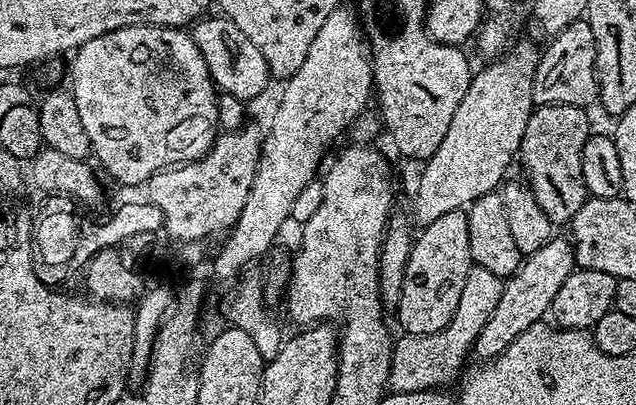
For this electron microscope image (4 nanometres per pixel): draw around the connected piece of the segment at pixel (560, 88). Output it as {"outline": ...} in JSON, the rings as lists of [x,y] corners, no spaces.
{"outline":[[[585,20],[569,24],[550,39],[547,50],[539,55],[537,72],[533,80],[533,100],[540,106],[569,104],[591,108],[599,102],[599,81],[595,65],[597,48],[593,40],[593,28]]]}

